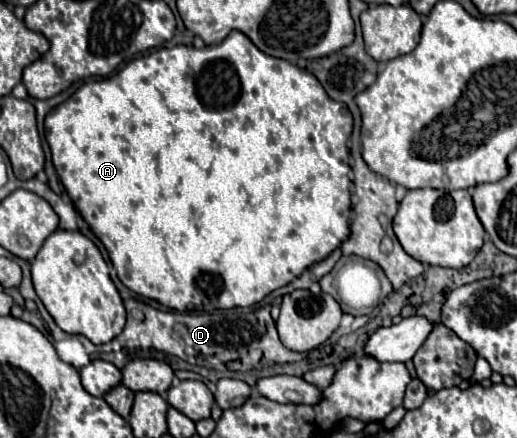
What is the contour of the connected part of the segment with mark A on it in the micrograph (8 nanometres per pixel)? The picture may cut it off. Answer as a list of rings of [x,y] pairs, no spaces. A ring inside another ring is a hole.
[[[231,31],[219,45],[203,49],[195,49],[193,45],[175,45],[171,49],[159,49],[151,55],[133,59],[113,77],[81,85],[75,95],[45,117],[45,139],[51,147],[55,171],[81,217],[105,245],[121,283],[137,295],[177,311],[213,311],[255,305],[271,291],[291,283],[291,279],[301,275],[313,263],[325,259],[347,239],[347,219],[351,213],[351,167],[347,165],[347,139],[351,129],[353,117],[349,109],[343,103],[329,99],[321,83],[309,71],[303,71],[285,59],[265,55],[241,31]],[[317,137],[337,137],[337,147],[327,141],[315,141]]]

